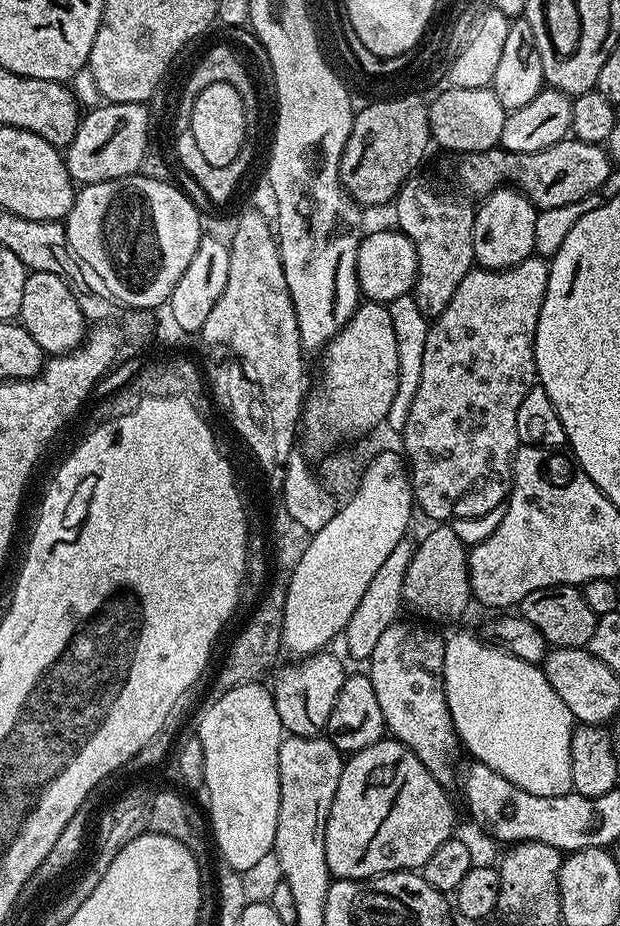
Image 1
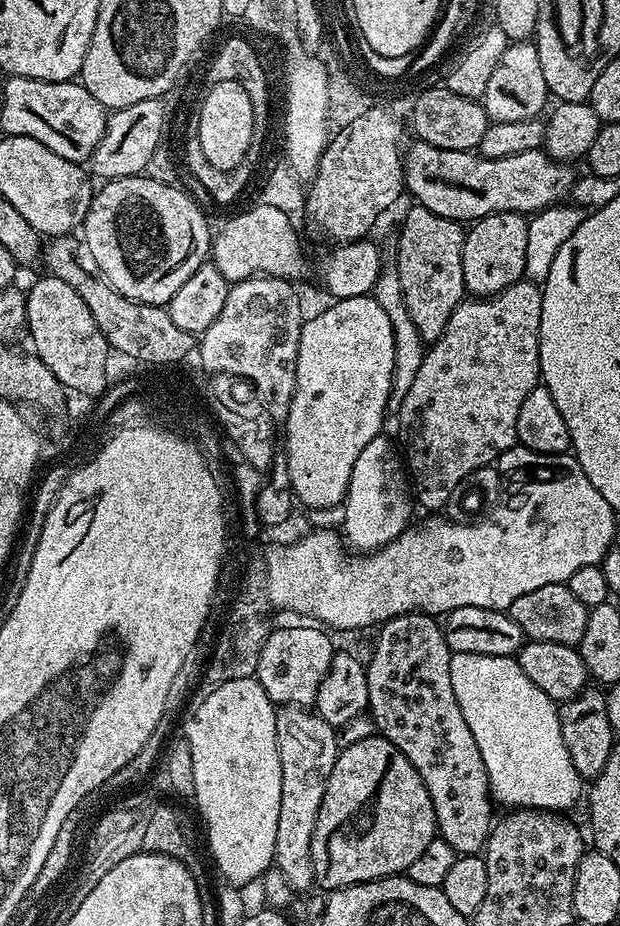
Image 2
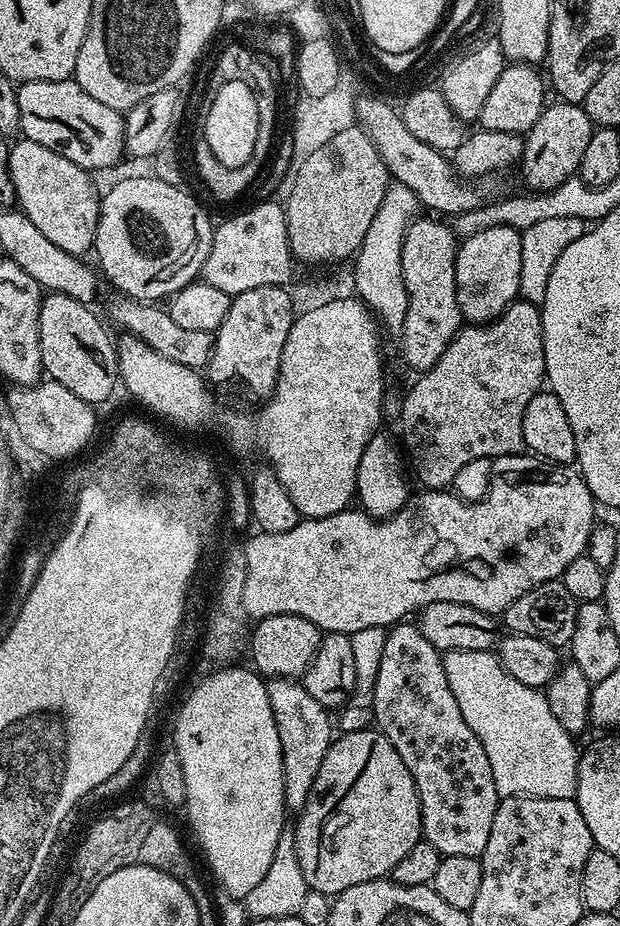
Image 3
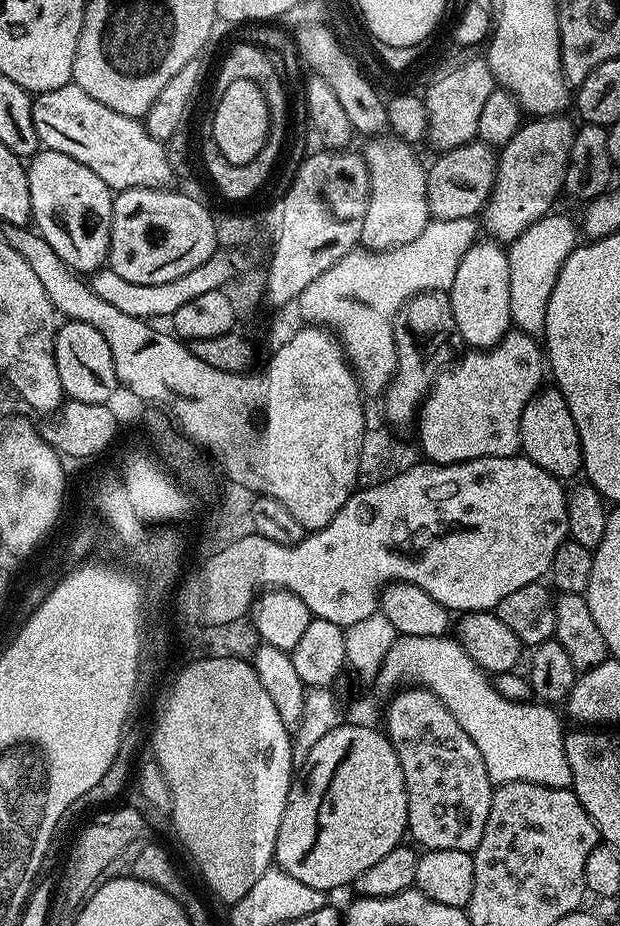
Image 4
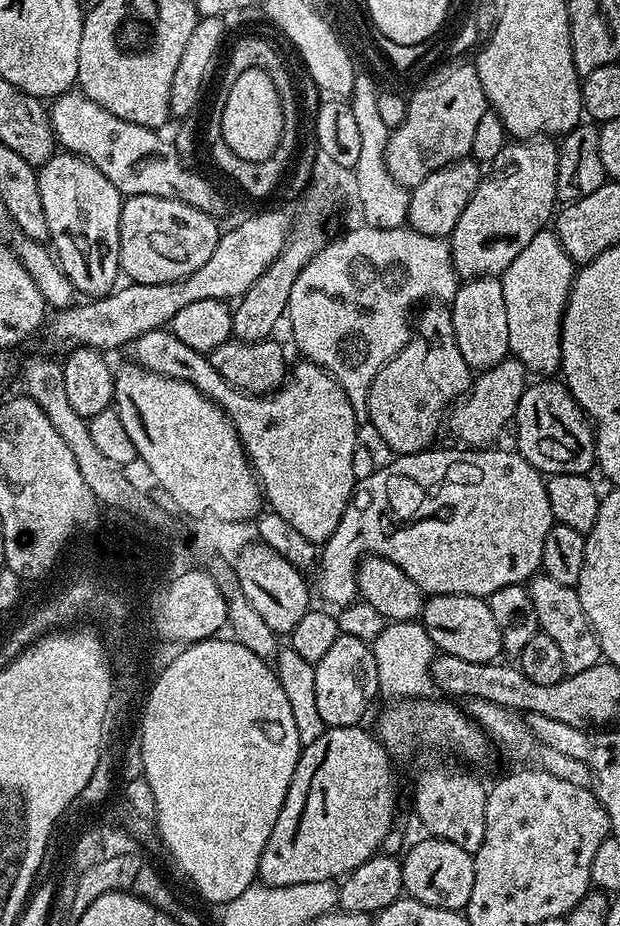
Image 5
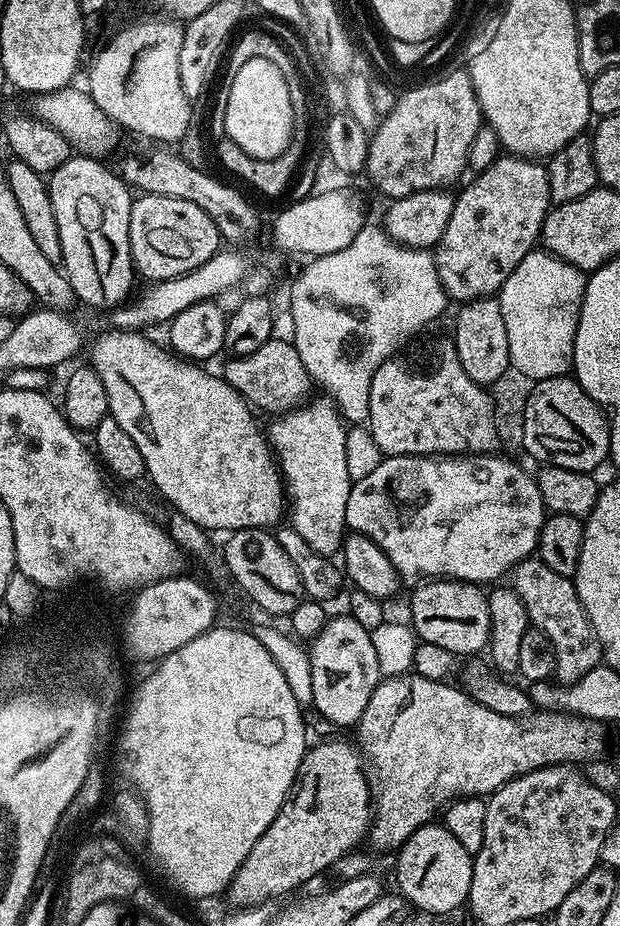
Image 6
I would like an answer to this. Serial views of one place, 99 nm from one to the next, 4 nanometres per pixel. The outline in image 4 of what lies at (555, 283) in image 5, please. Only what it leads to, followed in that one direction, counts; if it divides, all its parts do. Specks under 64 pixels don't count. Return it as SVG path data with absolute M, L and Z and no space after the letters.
M551 212L534 222L516 240L507 245L510 262L510 314L519 331L539 337L546 326L546 306L554 290L554 282L566 258L577 247L578 228L566 216Z

